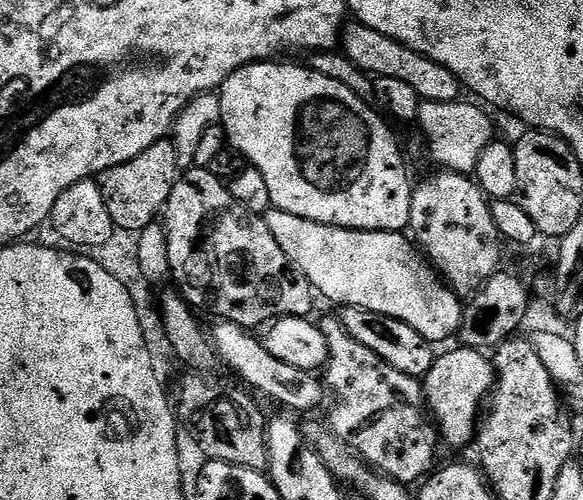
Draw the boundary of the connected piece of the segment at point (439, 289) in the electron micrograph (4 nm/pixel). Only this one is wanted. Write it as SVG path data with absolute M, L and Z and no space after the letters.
M274 207L264 217L267 230L271 230L293 267L309 279L314 293L321 295L322 292L336 306L371 310L407 322L411 330L419 330L434 346L460 333L462 297L445 283L408 235L336 228L307 218L295 218L295 214Z

